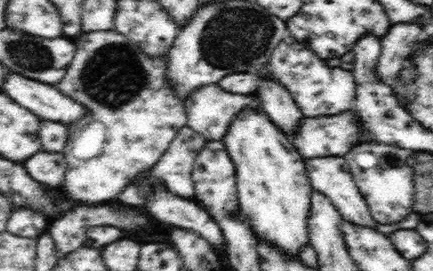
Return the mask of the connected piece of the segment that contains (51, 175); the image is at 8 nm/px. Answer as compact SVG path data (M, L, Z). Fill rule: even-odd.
M37 152L33 157L29 157L29 161L25 161L24 168L28 174L46 186L59 188L57 185L63 181L65 175L65 157L61 153L53 152Z

